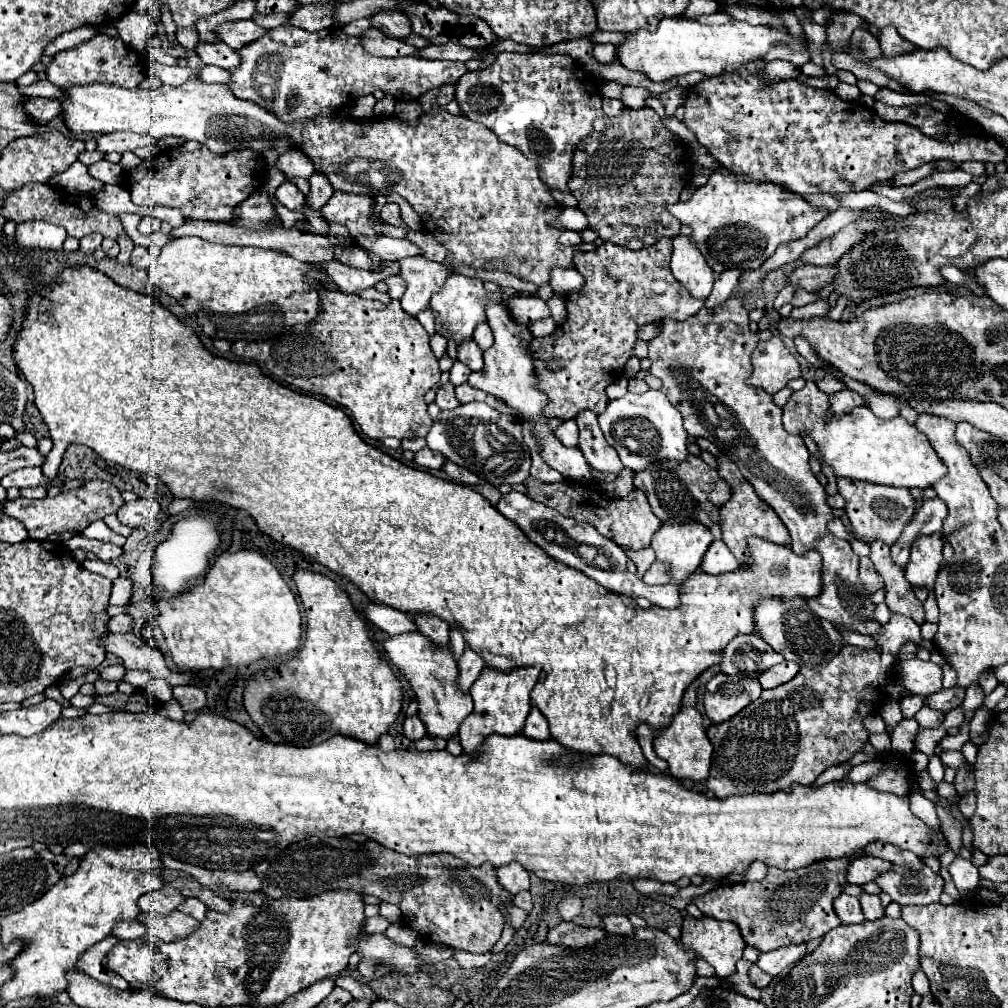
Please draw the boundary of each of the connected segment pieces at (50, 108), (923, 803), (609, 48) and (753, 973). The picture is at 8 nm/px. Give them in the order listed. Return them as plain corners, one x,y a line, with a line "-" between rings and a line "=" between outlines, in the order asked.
32,98
26,104
26,116
40,126
48,124
58,114
60,114
60,102
52,98
=
910,794
910,808
912,814
916,814
920,820
930,824
930,828
940,828
940,820
936,816
936,808
930,800
926,800
922,794
=
596,44
596,46
594,46
594,58
596,58
598,62
602,62
602,64
612,62
612,60
616,58
616,50
614,50
612,44
=
752,964
752,968
750,968
750,980
754,982
754,986
758,986
758,988
766,988
768,982
772,980
772,976
768,976
764,970
760,970
756,964

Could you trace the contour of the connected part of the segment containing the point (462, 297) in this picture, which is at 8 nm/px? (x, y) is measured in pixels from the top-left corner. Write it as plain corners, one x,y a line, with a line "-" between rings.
450,274
444,288
432,296
430,304
436,316
436,332
444,334
444,336
452,336
458,344
462,340
468,340
474,332
474,328
486,320
486,306
492,302
492,294
488,294
488,290
484,288
482,280
478,278
466,278
460,274

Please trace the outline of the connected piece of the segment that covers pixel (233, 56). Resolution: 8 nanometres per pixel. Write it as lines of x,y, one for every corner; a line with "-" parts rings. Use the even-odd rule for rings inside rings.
198,42
194,52
200,56
204,64
214,64
224,70
234,70
240,64
240,56
234,48
224,42

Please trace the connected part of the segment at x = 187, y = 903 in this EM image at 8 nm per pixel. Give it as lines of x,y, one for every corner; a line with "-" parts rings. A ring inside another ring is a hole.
186,898
186,900
184,900
184,904
180,904
180,912
184,912
184,914
192,916
192,918
194,918
194,920
198,920
198,922
202,922
202,920
204,920
206,910
208,910
208,908
206,908
200,900
196,900
196,898

